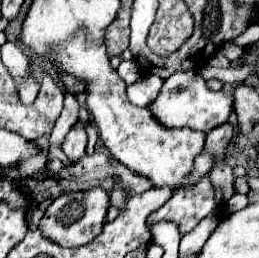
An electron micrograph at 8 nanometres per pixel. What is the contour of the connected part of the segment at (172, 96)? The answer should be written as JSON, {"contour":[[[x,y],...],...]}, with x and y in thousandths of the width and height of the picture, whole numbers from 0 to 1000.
{"contour":[[[757,271],[680,279],[633,318],[610,380],[571,411],[571,426],[595,442],[602,473],[618,473],[641,496],[734,496],[734,504],[811,512],[819,496],[880,465],[896,434],[896,364],[865,349],[849,357],[803,349],[788,302]]]}

